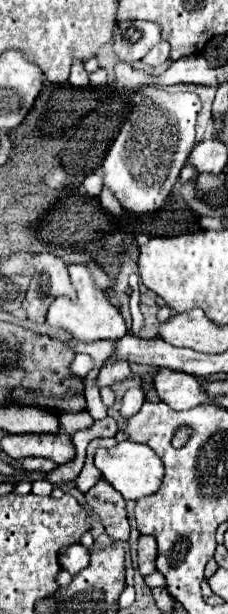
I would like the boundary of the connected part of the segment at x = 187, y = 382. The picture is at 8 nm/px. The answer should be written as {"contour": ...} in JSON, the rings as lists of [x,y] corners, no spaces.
{"contour":[[[159,368],[157,374],[153,376],[153,384],[155,384],[155,390],[161,396],[161,400],[167,406],[171,406],[173,410],[189,410],[189,408],[195,408],[195,406],[209,400],[205,390],[201,390],[199,378],[197,376],[187,376],[185,372],[171,372],[171,368]]]}

